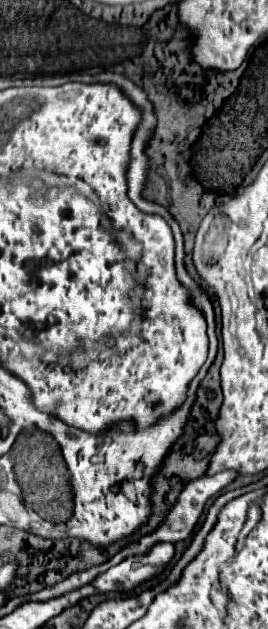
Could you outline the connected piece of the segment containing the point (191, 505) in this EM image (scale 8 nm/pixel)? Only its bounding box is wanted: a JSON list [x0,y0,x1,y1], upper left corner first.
[78,471,236,585]

